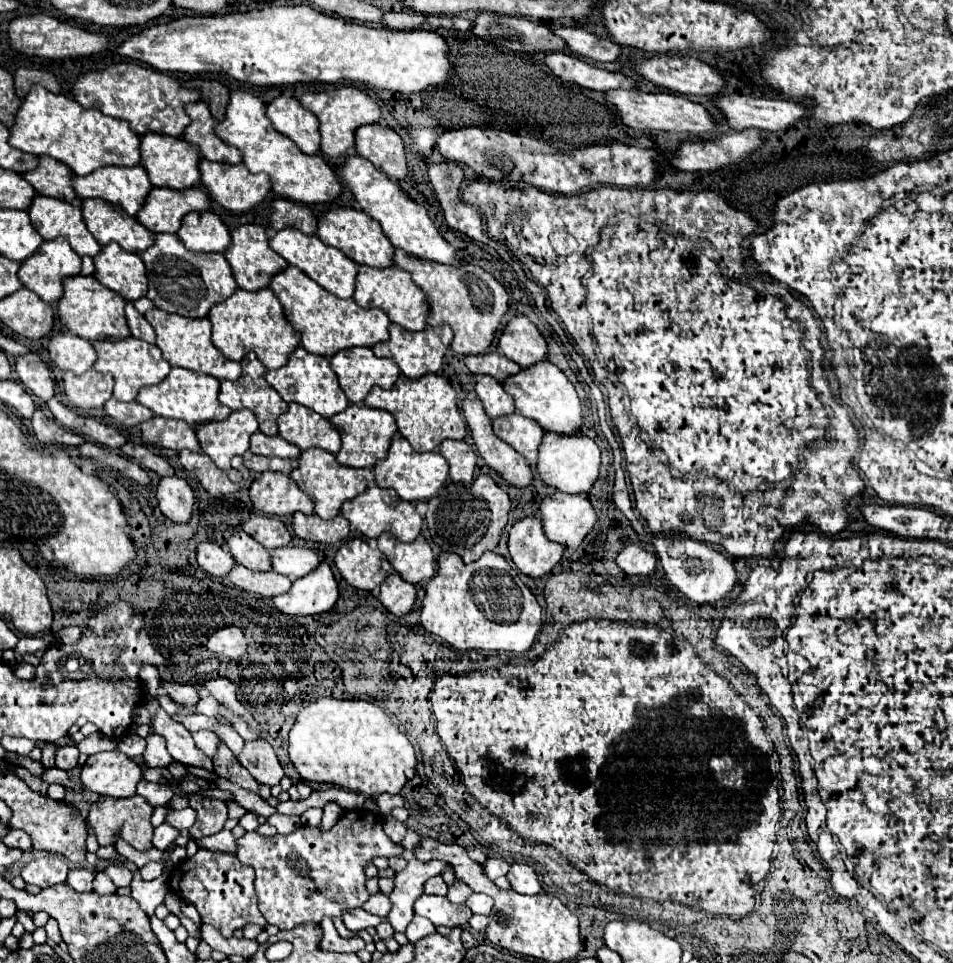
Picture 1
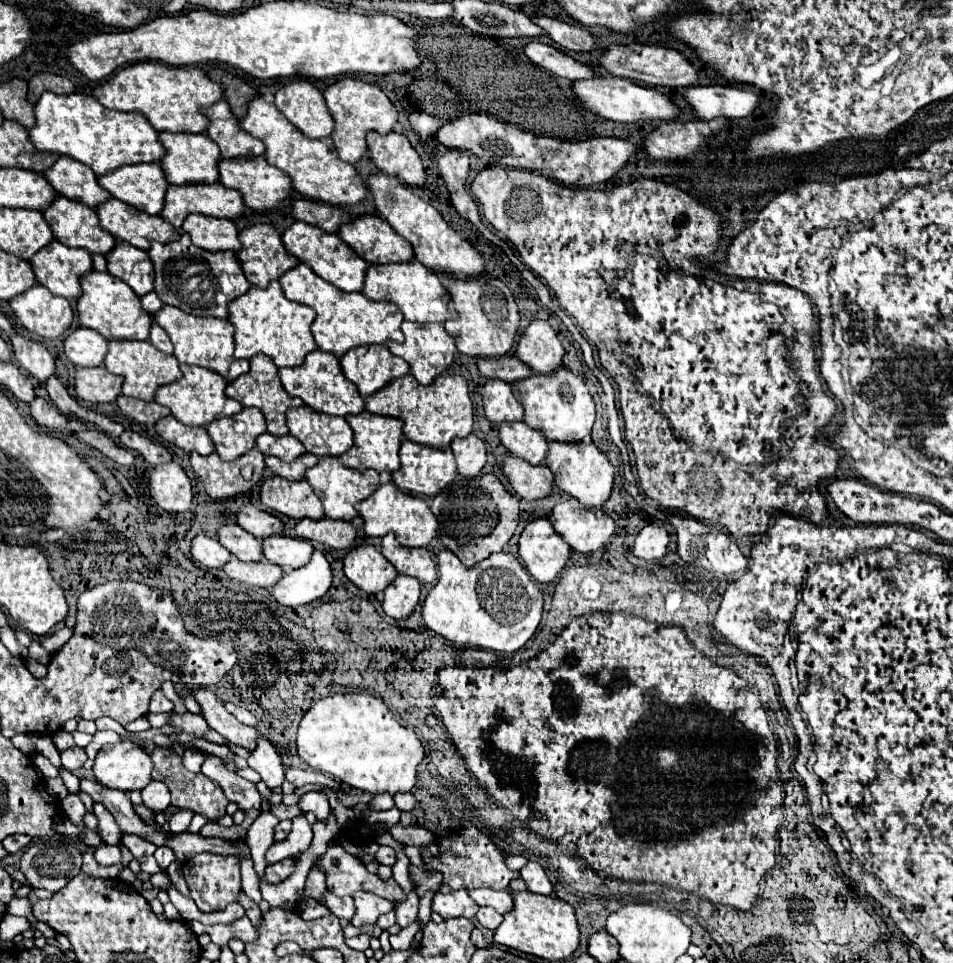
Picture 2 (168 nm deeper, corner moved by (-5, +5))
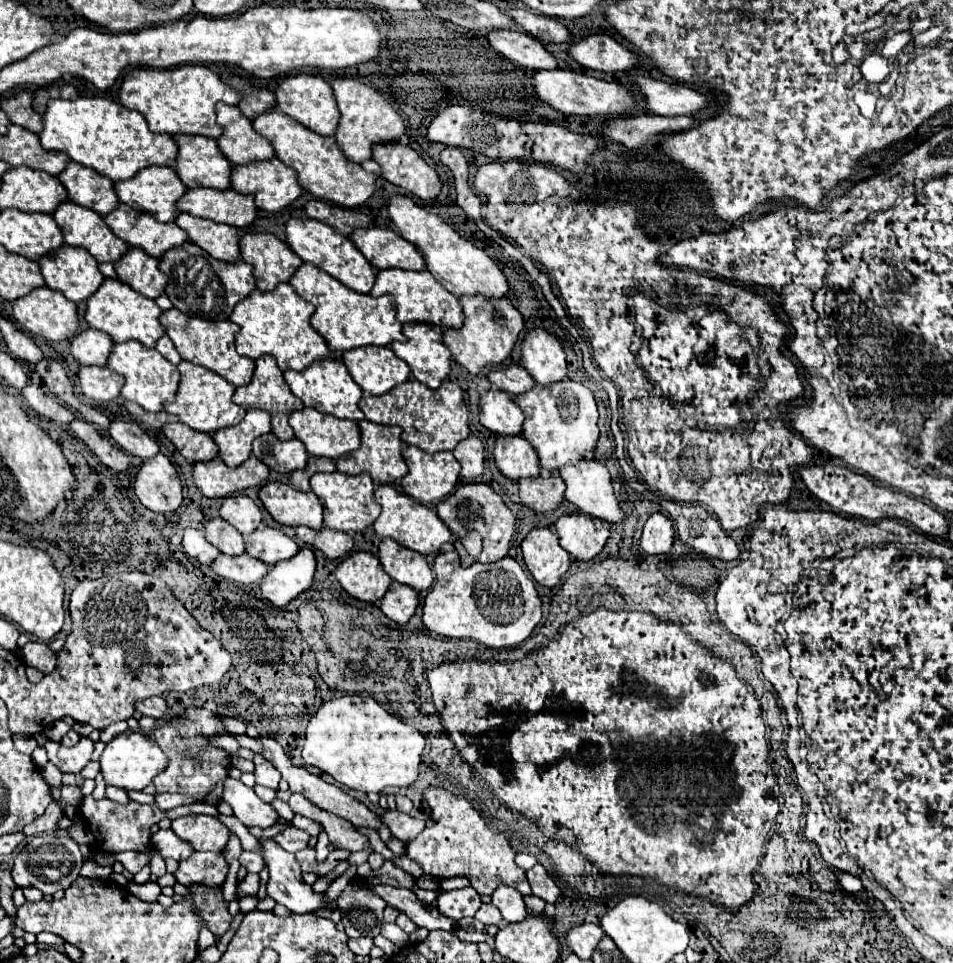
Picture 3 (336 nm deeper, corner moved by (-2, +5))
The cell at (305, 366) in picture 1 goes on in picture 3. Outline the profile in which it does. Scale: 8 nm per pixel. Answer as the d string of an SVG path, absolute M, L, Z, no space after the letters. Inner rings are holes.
M341 359L317 361L305 371L285 371L285 381L291 387L293 395L305 403L305 407L313 407L321 413L327 413L339 419L353 419L353 421L363 419L363 413L359 409L359 399L363 395L363 389L351 379Z

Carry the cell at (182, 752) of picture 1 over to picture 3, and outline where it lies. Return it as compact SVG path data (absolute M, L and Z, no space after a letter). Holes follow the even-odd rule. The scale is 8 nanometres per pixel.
M237 779L225 781L223 801L227 801L233 807L235 817L239 817L247 827L257 825L261 829L267 829L275 825L279 819L277 811L269 803L263 803L251 787L245 787Z

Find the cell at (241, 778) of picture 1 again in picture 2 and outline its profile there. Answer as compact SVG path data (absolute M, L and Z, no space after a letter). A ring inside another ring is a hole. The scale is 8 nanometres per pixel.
M194 713L174 715L174 717L170 719L170 725L172 725L172 727L180 727L184 733L194 735L196 739L206 739L206 735L208 735L208 731L210 731L208 723L204 721L204 717L200 717L200 713L198 713L198 715L194 715Z

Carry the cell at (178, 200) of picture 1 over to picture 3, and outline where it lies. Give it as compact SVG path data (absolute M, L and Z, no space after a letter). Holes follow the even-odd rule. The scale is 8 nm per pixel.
M189 189L179 199L179 209L197 217L211 219L215 223L225 223L237 229L251 227L257 217L255 197L253 195L241 195L233 189L217 191L217 189Z

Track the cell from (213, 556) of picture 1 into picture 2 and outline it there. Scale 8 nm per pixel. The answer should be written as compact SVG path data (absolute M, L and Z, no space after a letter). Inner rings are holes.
M196 535L192 539L192 557L208 569L222 569L232 555L220 545L220 541L216 541L216 537Z

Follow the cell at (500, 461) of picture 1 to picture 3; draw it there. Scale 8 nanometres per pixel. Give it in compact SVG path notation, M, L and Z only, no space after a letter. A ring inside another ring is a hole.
M553 473L547 479L547 485L543 477L519 481L519 497L523 505L527 505L537 513L549 513L557 509L565 499L563 493L565 493L565 481L561 481L559 473Z

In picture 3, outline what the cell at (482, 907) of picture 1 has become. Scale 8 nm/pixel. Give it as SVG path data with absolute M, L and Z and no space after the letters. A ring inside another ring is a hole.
M501 885L493 891L491 897L493 897L491 903L501 911L505 921L515 923L515 921L523 921L527 917L527 907L525 907L523 895L517 889Z

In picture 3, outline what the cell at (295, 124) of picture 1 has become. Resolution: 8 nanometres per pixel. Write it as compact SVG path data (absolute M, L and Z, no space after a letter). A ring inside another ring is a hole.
M289 75L283 79L283 83L277 87L275 91L277 95L277 107L287 113L289 117L297 119L301 125L305 125L307 129L319 133L319 135L333 135L339 123L339 109L333 97L333 89L331 85L317 75Z

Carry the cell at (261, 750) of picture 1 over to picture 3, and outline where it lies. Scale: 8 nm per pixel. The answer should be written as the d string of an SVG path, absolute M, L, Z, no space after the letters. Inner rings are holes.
M261 755L255 757L255 779L259 785L269 787L269 789L279 789L279 781L281 781L281 773Z

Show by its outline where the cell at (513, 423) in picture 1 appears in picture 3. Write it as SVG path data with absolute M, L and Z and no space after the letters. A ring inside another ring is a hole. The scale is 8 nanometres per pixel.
M497 437L493 451L497 469L511 481L539 475L539 461L535 449L525 441L525 437Z

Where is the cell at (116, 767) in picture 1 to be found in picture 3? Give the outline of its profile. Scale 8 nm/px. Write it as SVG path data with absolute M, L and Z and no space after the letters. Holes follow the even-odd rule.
M131 729L119 733L111 743L107 743L107 747L101 755L101 771L105 775L105 783L127 789L127 791L129 789L141 791L143 787L147 787L157 773L165 771L167 763L169 761L165 757L165 753L161 751L161 747L157 747L157 743L153 739L149 739L141 731L131 731Z

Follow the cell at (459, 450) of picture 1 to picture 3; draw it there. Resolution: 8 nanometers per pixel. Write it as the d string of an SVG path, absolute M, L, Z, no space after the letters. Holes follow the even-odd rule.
M475 435L461 441L455 447L453 455L461 463L461 477L475 479L483 473L483 469L485 469L485 449L483 449L483 443Z

